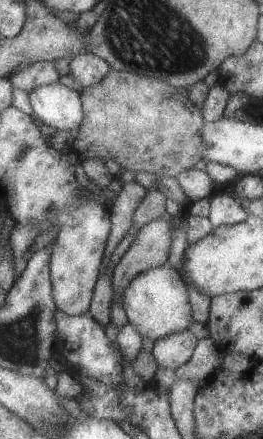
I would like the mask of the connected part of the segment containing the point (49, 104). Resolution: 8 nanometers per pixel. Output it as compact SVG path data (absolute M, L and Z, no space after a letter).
M57 82L30 93L35 113L47 125L76 135L85 123L83 95Z

